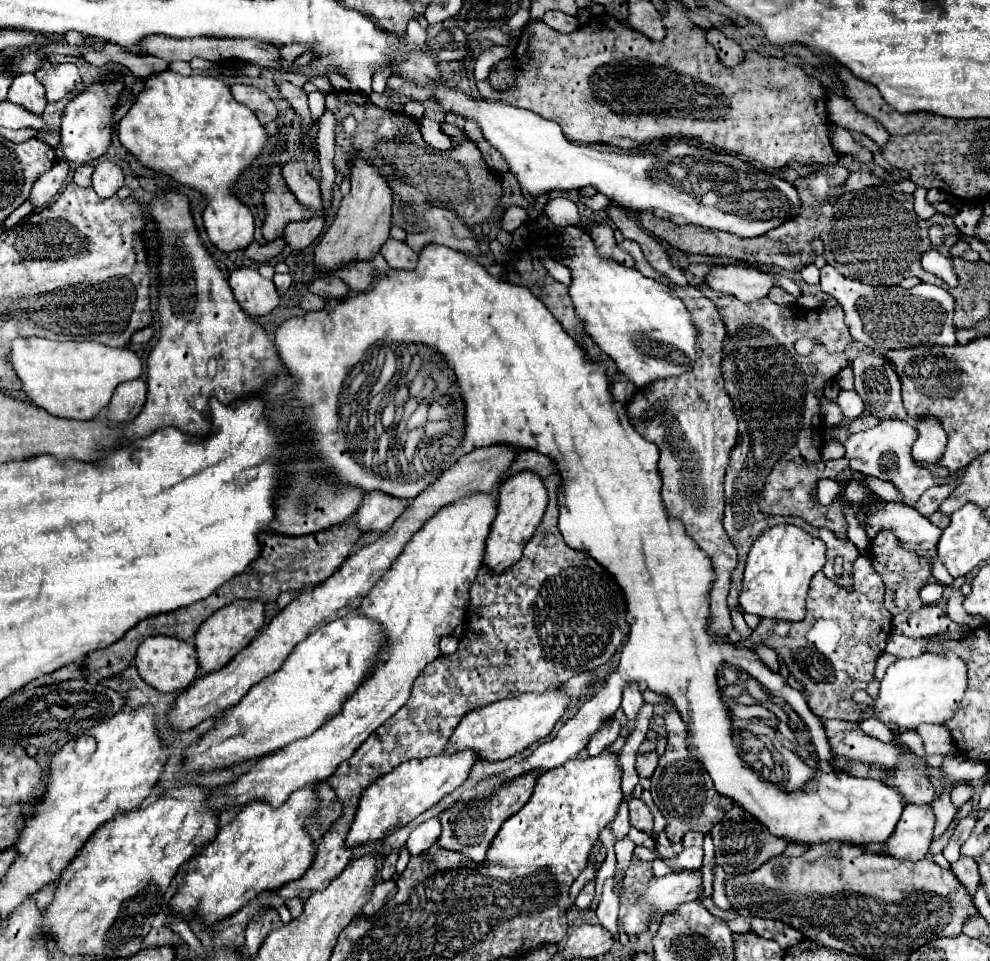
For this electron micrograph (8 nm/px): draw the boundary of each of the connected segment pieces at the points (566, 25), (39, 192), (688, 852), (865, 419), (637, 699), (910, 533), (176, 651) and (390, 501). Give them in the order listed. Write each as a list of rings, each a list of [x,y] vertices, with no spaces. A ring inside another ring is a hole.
[[[550,10],[550,12],[546,12],[544,18],[542,18],[542,22],[548,24],[550,28],[554,28],[556,32],[562,32],[562,34],[568,34],[580,28],[578,18],[568,16],[568,14],[564,14],[564,12],[558,12],[558,10]]]
[[[56,162],[50,172],[42,174],[40,180],[34,182],[30,200],[32,200],[36,206],[44,206],[46,202],[50,202],[50,200],[54,198],[54,194],[58,194],[58,190],[62,188],[62,184],[64,184],[64,180],[68,178],[68,174],[70,174],[70,164],[66,164],[66,162]]]
[[[684,848],[672,862],[674,868],[680,868],[680,870],[698,870],[702,868],[702,858],[704,858],[704,850],[702,848]]]
[[[870,414],[865,416],[860,416],[853,420],[849,426],[849,430],[851,434],[858,433],[864,431],[866,429],[873,428],[879,423],[879,419]]]
[[[630,684],[622,690],[622,710],[626,712],[626,718],[628,718],[628,726],[634,728],[636,724],[636,714],[640,710],[640,706],[644,704],[644,698],[638,690],[638,684]]]
[[[884,502],[882,506],[862,504],[860,508],[866,514],[866,534],[872,542],[878,532],[890,530],[896,534],[902,548],[914,550],[918,554],[934,554],[938,536],[942,534],[940,528],[934,528],[928,518],[920,516],[914,508],[898,504],[898,502]]]
[[[150,636],[146,638],[138,650],[136,650],[136,668],[140,678],[164,694],[174,694],[178,690],[186,690],[194,684],[198,674],[198,662],[196,662],[196,648],[190,642],[170,638],[170,636]]]
[[[372,490],[366,492],[362,506],[348,522],[358,524],[358,528],[366,534],[368,532],[384,534],[396,522],[396,518],[406,510],[406,506],[408,506],[406,500],[394,498],[380,490]]]

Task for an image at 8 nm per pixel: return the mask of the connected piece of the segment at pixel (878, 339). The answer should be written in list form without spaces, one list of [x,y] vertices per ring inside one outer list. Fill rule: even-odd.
[[[828,264],[820,268],[820,288],[824,294],[834,298],[844,308],[844,322],[852,338],[876,352],[896,348],[900,350],[924,344],[938,344],[938,346],[956,344],[956,326],[952,320],[956,302],[944,288],[922,282],[910,290],[904,290],[900,286],[876,288],[846,278]]]

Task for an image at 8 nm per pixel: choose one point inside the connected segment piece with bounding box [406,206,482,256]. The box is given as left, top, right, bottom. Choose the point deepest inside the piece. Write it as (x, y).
(443, 226)

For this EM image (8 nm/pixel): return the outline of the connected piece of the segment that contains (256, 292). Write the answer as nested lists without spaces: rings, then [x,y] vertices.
[[[238,268],[230,274],[234,298],[250,316],[264,316],[278,306],[278,292],[272,280],[266,280],[254,268]]]

